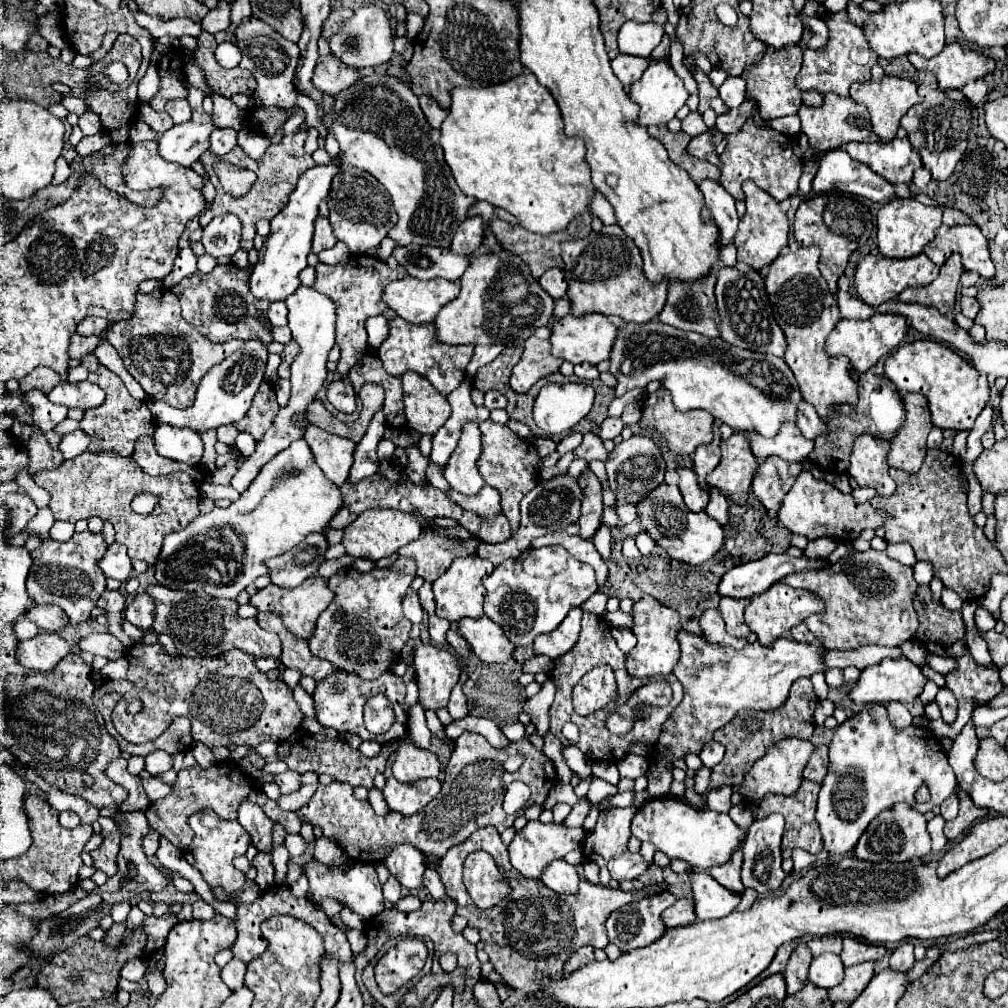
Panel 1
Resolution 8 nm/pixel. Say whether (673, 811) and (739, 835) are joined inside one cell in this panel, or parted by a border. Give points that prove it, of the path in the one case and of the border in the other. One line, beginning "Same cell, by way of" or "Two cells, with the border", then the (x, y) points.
Same cell, by way of (724, 837)

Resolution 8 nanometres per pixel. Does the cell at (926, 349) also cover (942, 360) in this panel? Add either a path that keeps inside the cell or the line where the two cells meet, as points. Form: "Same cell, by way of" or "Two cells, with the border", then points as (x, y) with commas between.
Same cell, by way of (930, 362)

